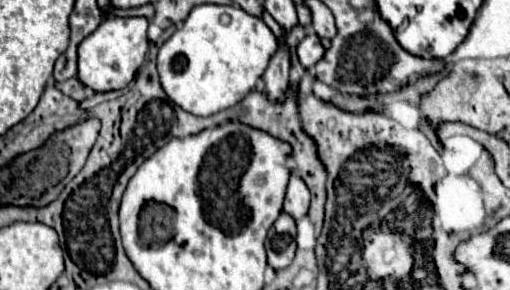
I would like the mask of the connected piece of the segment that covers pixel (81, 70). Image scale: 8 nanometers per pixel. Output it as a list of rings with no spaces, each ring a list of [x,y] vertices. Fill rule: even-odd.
[[[144,16],[132,18],[106,18],[94,34],[86,36],[78,46],[78,80],[96,90],[96,92],[110,92],[126,88],[138,68],[142,66],[148,50],[148,20]]]

